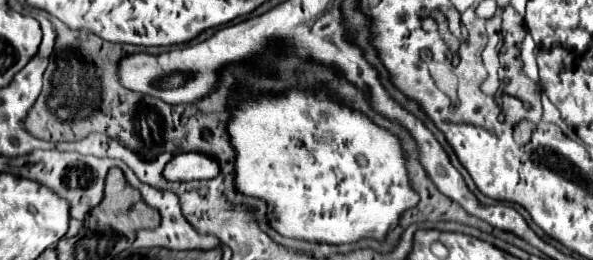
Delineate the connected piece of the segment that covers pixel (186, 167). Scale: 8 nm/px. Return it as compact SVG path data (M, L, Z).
M199 151L177 153L165 167L165 177L171 181L191 181L191 179L213 179L219 175L219 163L211 155Z

